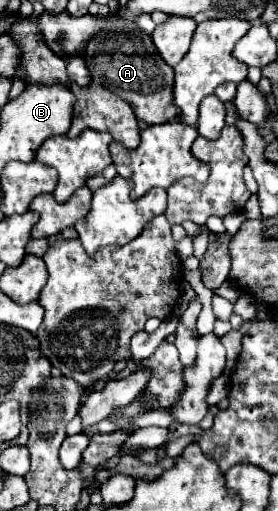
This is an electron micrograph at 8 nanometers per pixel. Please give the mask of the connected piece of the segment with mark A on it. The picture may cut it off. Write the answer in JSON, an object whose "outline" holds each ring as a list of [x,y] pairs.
{"outline":[[[118,24],[118,28],[98,32],[88,44],[84,54],[86,66],[92,74],[92,82],[108,88],[122,100],[126,100],[136,118],[146,124],[164,124],[178,118],[178,108],[174,108],[174,70],[158,56],[150,34],[140,28],[130,28],[128,24]]]}

